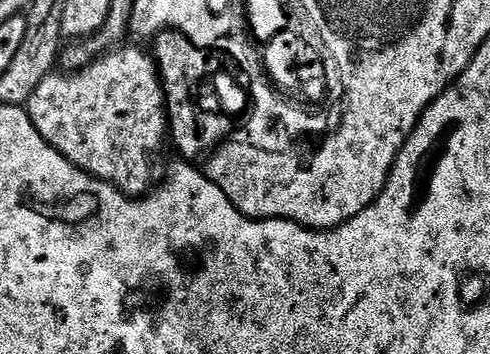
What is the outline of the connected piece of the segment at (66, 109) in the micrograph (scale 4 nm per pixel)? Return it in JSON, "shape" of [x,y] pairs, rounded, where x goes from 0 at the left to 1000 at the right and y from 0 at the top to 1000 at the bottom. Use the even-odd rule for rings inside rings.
{"shape":[[[263,127],[224,141],[171,198],[98,209],[88,237],[63,260],[55,319],[80,384],[88,384],[88,395],[96,395],[141,458],[165,472],[173,489],[237,525],[257,551],[280,554],[294,540],[288,534],[304,503],[304,435],[327,418],[335,390],[339,398],[341,325],[320,178],[298,144],[294,153],[284,133]]]}

